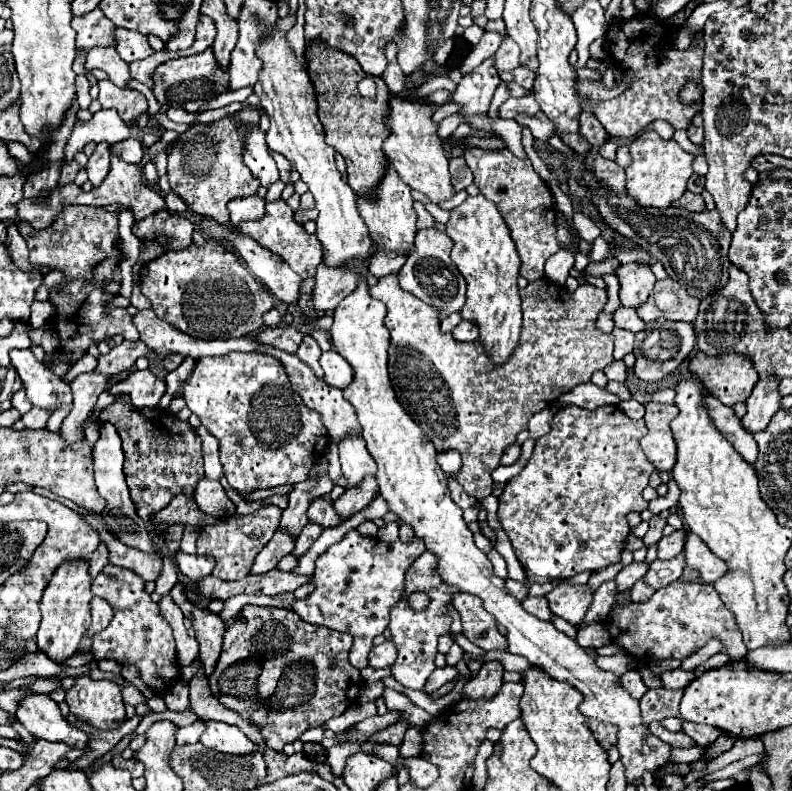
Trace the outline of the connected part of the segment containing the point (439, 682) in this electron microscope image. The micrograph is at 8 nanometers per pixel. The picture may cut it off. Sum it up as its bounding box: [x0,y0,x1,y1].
[423,666,457,694]

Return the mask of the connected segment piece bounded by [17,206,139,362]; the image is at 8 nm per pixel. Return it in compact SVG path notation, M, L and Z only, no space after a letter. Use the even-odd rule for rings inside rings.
M65 206L49 228L33 230L25 220L19 220L17 228L27 240L29 264L37 270L49 268L47 272L59 270L63 274L63 290L53 286L49 302L55 306L52 328L59 334L61 352L69 354L71 362L77 362L81 356L85 356L93 342L111 340L117 334L131 342L139 340L139 332L125 308L107 310L113 294L105 290L105 284L115 278L115 270L121 262L115 212L91 206Z

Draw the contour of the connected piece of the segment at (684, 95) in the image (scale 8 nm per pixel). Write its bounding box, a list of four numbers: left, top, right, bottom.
[679,82,703,104]

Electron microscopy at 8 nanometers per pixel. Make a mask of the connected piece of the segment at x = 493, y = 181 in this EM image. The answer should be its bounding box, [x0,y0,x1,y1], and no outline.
[465,148,559,282]

